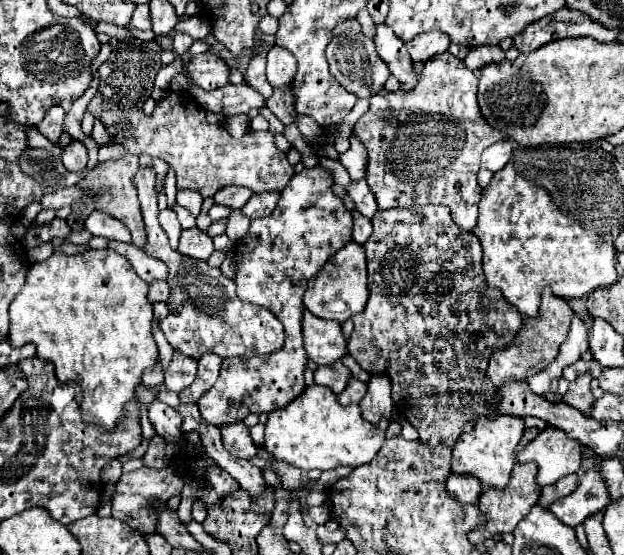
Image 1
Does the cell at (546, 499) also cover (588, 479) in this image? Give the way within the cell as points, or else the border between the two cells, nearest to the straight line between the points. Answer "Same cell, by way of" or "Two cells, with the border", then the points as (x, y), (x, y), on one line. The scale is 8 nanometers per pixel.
Two cells, with the border (549, 510), (556, 500), (562, 499), (575, 491), (578, 483), (576, 474)

